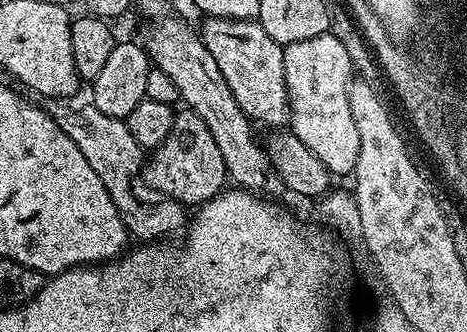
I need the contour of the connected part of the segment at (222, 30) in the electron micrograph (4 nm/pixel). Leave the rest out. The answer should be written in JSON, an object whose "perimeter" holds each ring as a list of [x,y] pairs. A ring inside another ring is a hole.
{"perimeter":[[[210,16],[204,22],[206,24],[199,28],[201,41],[203,46],[207,46],[207,54],[215,58],[227,86],[231,86],[231,94],[235,94],[239,110],[243,110],[243,114],[247,114],[258,125],[270,124],[270,129],[280,129],[289,119],[283,45],[275,42],[275,38],[271,38],[271,34],[267,34],[267,30],[263,30],[256,20],[228,20]]]}

